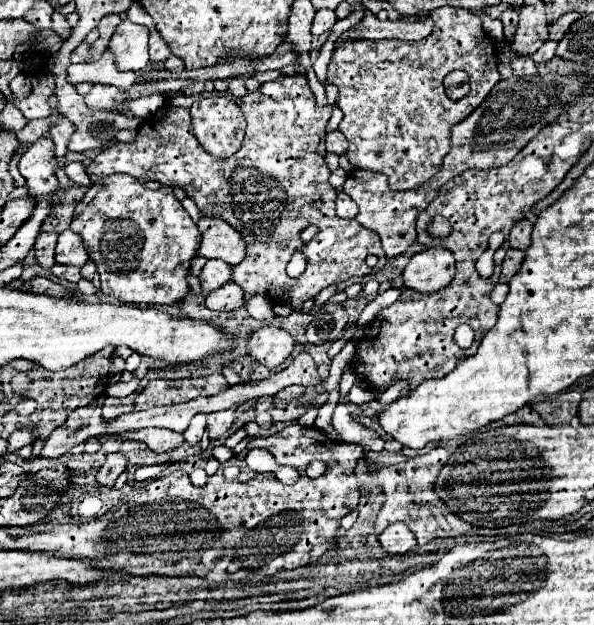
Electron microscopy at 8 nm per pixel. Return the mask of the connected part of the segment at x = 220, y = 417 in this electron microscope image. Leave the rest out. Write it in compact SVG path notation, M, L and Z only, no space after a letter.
M223 410L223 412L213 412L207 416L207 436L209 440L219 440L225 436L225 432L233 424L235 410Z

